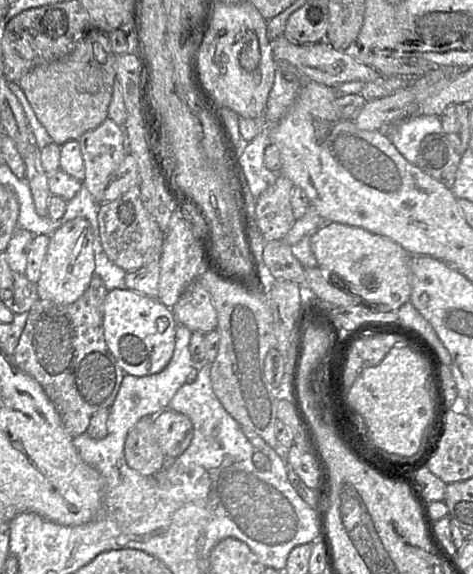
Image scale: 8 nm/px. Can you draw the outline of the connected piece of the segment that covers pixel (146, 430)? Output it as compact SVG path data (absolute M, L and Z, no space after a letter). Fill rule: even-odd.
M154 416L142 417L129 431L124 454L127 465L143 476L161 470L164 454L154 438Z

